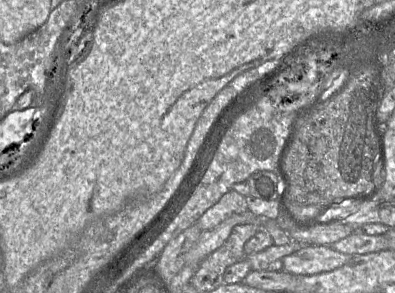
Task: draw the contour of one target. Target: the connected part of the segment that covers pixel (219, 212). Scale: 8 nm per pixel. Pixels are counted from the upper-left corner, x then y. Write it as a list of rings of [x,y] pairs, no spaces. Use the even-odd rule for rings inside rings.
[[[230,190],[202,214],[196,225],[202,231],[211,230],[233,214],[244,213],[247,210],[245,197],[234,190]]]

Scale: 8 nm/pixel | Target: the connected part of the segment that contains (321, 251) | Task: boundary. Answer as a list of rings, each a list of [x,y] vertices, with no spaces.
[[[331,245],[304,246],[282,259],[282,269],[294,275],[314,275],[335,270],[351,257],[334,250]]]

